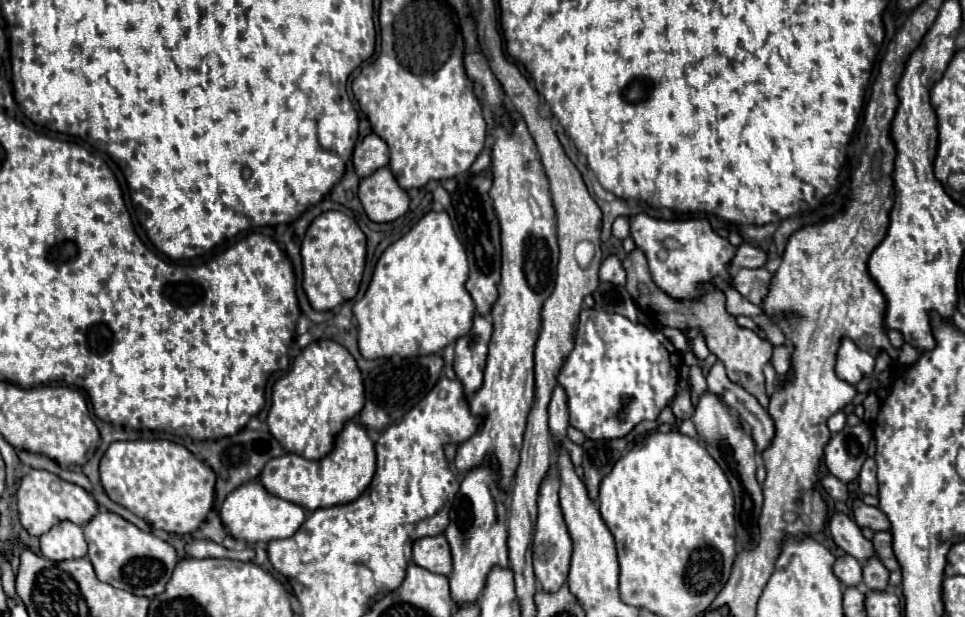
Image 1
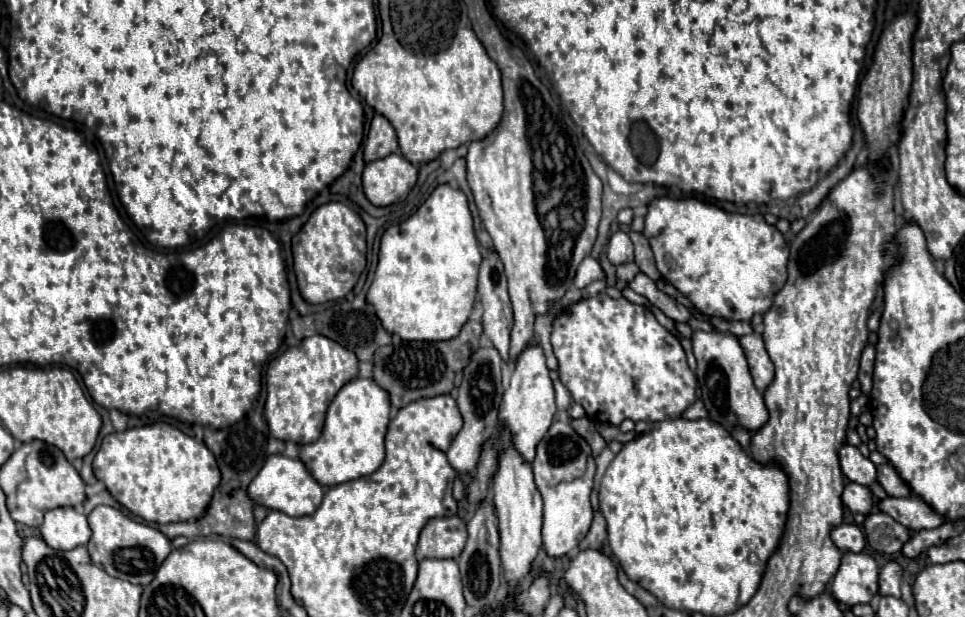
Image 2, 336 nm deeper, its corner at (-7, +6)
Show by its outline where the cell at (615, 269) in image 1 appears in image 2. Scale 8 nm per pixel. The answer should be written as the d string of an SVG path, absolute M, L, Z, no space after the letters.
M615 232L611 236L609 246L607 246L607 256L615 266L623 262L633 262L633 242L629 240L625 232Z

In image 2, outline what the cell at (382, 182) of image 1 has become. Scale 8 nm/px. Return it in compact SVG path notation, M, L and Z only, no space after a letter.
M401 154L373 160L363 170L363 192L375 206L389 206L407 196L417 182L417 168Z

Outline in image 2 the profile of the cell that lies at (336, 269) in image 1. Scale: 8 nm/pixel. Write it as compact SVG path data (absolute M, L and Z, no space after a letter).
M341 202L319 206L293 236L293 266L305 302L321 304L351 292L365 270L365 252L365 224L359 214Z

